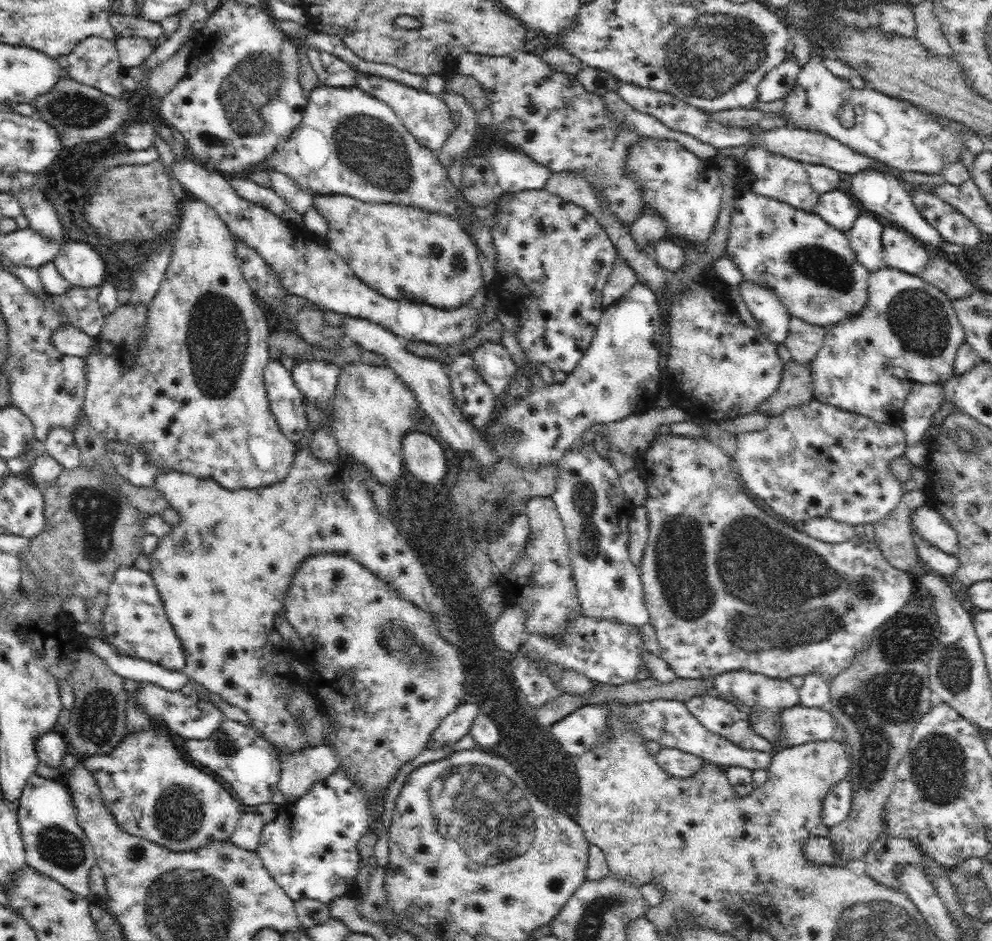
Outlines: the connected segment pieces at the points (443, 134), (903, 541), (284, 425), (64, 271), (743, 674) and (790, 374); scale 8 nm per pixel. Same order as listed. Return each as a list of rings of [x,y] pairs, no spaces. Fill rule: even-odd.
[[[352,65],[354,71],[356,71],[356,80],[354,80],[354,85],[356,85],[360,90],[371,94],[372,96],[384,101],[388,106],[392,107],[392,110],[396,113],[397,118],[403,123],[403,126],[409,130],[409,134],[416,137],[416,140],[423,146],[428,147],[436,152],[438,148],[444,146],[444,142],[448,140],[448,136],[454,132],[456,129],[456,124],[452,121],[452,113],[445,101],[440,97],[440,95],[435,95],[428,93],[426,89],[416,88],[416,86],[409,87],[400,83],[399,81],[394,81],[385,77],[376,76],[374,74],[364,74],[359,73],[355,66]]]
[[[923,489],[902,493],[898,504],[888,516],[876,523],[875,543],[884,558],[898,570],[909,572],[911,566],[920,560],[913,541],[913,528],[910,524],[912,512],[924,505]]]
[[[280,360],[270,361],[264,367],[264,381],[268,407],[282,432],[294,443],[302,440],[308,426],[305,411],[306,398],[296,387],[292,373]]]
[[[66,241],[62,243],[56,258],[55,267],[60,274],[69,282],[71,286],[81,286],[84,288],[100,286],[104,281],[104,261],[98,251],[84,242]]]
[[[744,669],[717,674],[713,677],[714,688],[718,693],[732,697],[734,704],[739,708],[750,727],[768,739],[772,744],[779,741],[779,714],[784,707],[796,705],[799,702],[799,692],[788,679],[782,680],[753,673]]]
[[[790,360],[783,367],[781,384],[775,394],[759,404],[756,411],[768,416],[781,415],[784,410],[801,407],[813,399],[811,364]]]

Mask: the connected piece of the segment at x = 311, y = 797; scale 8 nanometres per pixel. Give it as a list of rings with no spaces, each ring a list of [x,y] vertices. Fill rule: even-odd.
[[[338,768],[328,778],[315,782],[304,797],[296,799],[296,802],[283,804],[275,823],[262,830],[260,842],[255,850],[272,879],[293,901],[309,898],[329,904],[340,896],[355,894],[356,878],[361,870],[361,857],[357,846],[370,832],[372,820],[374,815],[370,809],[370,800],[347,776],[347,772]]]

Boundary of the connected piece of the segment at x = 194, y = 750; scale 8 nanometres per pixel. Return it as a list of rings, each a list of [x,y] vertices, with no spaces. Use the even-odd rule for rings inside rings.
[[[225,718],[222,722],[221,734],[210,736],[204,740],[186,739],[182,749],[186,756],[192,758],[195,766],[206,766],[222,777],[244,802],[244,809],[256,809],[260,804],[271,802],[273,795],[279,790],[281,762],[277,750],[250,725],[240,724]]]

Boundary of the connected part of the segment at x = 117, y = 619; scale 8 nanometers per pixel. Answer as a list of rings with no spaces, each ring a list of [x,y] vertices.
[[[124,565],[116,570],[114,580],[109,586],[101,623],[106,630],[106,642],[110,642],[123,655],[149,660],[166,670],[183,670],[186,662],[183,642],[168,620],[160,591],[150,573]]]

